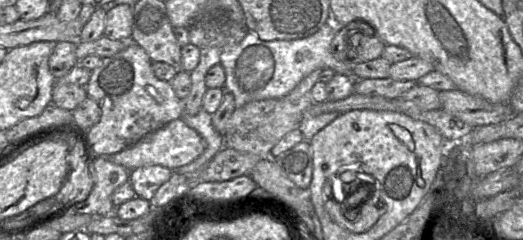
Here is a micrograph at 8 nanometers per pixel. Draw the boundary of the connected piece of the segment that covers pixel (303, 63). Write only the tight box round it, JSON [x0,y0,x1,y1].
[220,21,358,108]

